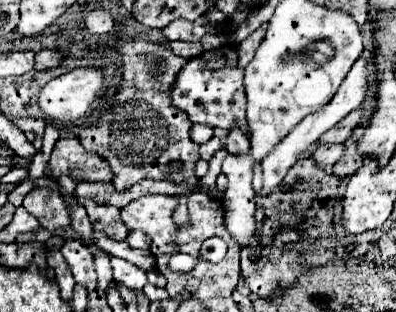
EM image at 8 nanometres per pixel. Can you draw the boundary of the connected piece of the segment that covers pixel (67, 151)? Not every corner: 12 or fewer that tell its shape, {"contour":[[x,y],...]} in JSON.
{"contour":[[73,133],[55,143],[53,179],[109,183],[109,161],[85,151]]}

